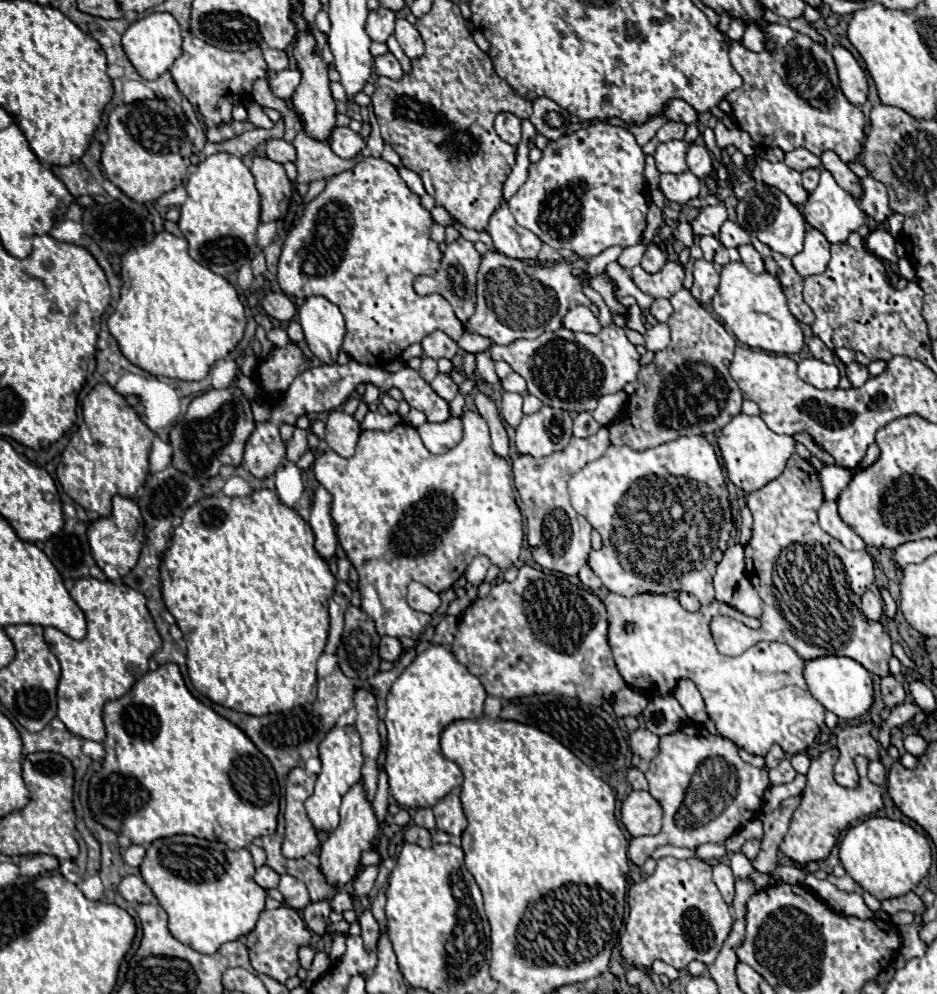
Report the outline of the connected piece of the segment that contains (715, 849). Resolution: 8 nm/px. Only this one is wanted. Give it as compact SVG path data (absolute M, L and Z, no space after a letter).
M705 843L705 845L699 845L695 849L695 857L697 859L703 859L703 861L719 861L723 855L727 855L725 847L723 845L715 845L715 843Z

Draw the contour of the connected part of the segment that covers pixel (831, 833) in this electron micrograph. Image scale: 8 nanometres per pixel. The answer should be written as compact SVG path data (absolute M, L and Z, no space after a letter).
M831 747L811 761L811 767L809 767L809 773L807 773L807 787L803 791L801 805L793 813L787 837L781 841L779 849L783 851L783 855L801 863L801 865L807 865L809 861L823 861L831 853L839 835L843 831L847 831L847 827L853 821L857 821L861 817L875 815L879 809L883 809L881 787L873 785L867 779L869 759L861 757L861 755L855 757L855 767L857 767L857 773L859 773L859 783L857 783L855 789L841 787L833 779L833 765L835 765L837 759L839 759L839 749Z

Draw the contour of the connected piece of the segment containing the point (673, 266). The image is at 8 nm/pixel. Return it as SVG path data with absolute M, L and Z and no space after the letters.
M667 261L657 273L647 273L643 267L631 269L633 283L653 299L669 299L683 287L685 271L679 261Z

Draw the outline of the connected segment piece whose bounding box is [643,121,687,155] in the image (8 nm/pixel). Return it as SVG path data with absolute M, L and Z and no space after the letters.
M675 121L665 123L665 125L657 131L657 135L655 135L647 145L643 145L643 153L645 153L645 155L653 155L653 153L655 153L655 147L657 147L659 143L671 141L671 139L683 139L685 129L687 129L685 123L675 123Z

